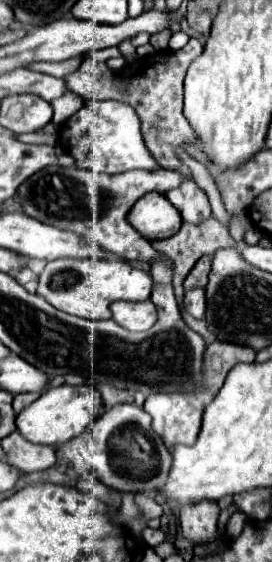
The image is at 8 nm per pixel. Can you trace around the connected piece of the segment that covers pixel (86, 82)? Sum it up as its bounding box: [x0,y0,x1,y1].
[64,38,202,170]

